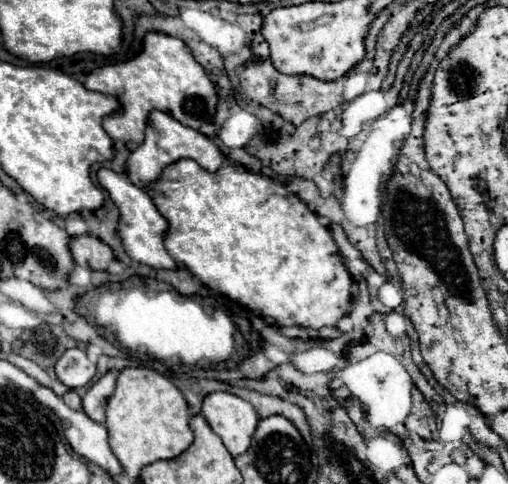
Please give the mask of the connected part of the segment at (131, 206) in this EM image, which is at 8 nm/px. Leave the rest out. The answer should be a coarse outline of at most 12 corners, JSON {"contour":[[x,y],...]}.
{"contour":[[108,168],[98,182],[120,210],[118,236],[134,262],[176,270],[168,222],[152,198]]}

